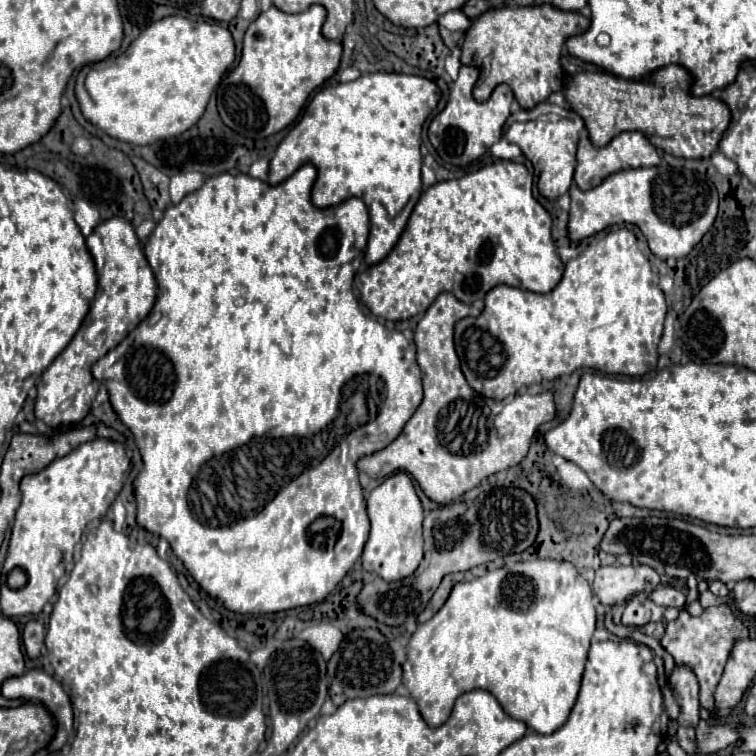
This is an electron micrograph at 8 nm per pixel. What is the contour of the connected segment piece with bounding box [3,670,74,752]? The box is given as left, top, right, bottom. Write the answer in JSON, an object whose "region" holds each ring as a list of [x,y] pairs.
{"region":[[[31,670],[23,676],[15,676],[5,680],[3,696],[9,700],[25,698],[25,700],[39,700],[43,702],[57,718],[57,732],[49,742],[49,750],[61,750],[63,744],[73,734],[73,710],[69,694],[63,686],[47,676],[43,670]]]}

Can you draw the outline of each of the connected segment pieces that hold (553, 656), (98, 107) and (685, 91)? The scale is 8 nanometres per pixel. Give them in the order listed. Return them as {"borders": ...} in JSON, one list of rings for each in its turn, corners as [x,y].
{"borders":[[[[529,560],[529,562],[519,562],[511,568],[499,568],[499,570],[491,570],[485,576],[471,580],[471,582],[459,582],[453,586],[447,602],[443,604],[443,608],[425,624],[419,624],[415,634],[411,636],[409,646],[407,646],[407,658],[402,666],[403,684],[409,688],[411,696],[415,698],[419,712],[423,716],[423,720],[429,726],[441,726],[453,708],[453,702],[457,696],[461,696],[467,690],[475,690],[475,688],[483,688],[489,690],[499,704],[503,706],[503,710],[511,716],[517,718],[521,722],[527,724],[527,728],[539,732],[539,734],[551,734],[557,728],[561,728],[565,724],[565,720],[569,718],[569,712],[577,700],[579,694],[579,684],[581,684],[585,664],[587,662],[587,650],[589,650],[589,642],[591,636],[596,629],[597,616],[595,606],[593,606],[593,592],[589,588],[589,582],[577,572],[577,568],[569,562],[557,562],[557,560]]],[[[167,16],[145,28],[125,52],[83,66],[75,80],[75,96],[83,116],[109,136],[139,146],[153,144],[183,134],[201,118],[211,92],[233,60],[235,42],[227,28],[215,22],[193,22],[183,16]]],[[[669,64],[647,74],[641,80],[627,80],[627,78],[619,78],[607,72],[565,74],[565,84],[561,92],[565,100],[569,102],[571,110],[575,110],[585,120],[587,130],[589,130],[589,140],[593,142],[593,146],[605,146],[619,132],[639,130],[649,138],[649,142],[655,148],[661,148],[667,154],[673,154],[679,158],[709,158],[717,150],[717,144],[729,126],[731,112],[721,100],[715,100],[711,96],[701,96],[701,98],[693,96],[689,92],[689,86],[691,86],[689,72],[681,66]]]]}

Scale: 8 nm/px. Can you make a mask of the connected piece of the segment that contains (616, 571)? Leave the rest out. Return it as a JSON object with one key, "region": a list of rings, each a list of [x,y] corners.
{"region":[[[601,566],[595,572],[593,590],[601,604],[617,606],[629,594],[653,592],[659,582],[659,574],[649,566]]]}

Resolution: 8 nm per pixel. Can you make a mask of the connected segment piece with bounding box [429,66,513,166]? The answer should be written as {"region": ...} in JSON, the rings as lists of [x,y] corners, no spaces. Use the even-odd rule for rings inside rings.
{"region":[[[461,66],[459,78],[453,82],[449,102],[445,110],[431,120],[429,126],[429,138],[441,156],[441,160],[453,164],[453,166],[467,166],[481,154],[485,154],[495,142],[501,140],[503,136],[503,124],[511,114],[511,102],[513,102],[513,92],[507,84],[499,84],[491,98],[485,102],[475,102],[473,98],[473,88],[478,80],[477,68],[473,66]]]}

